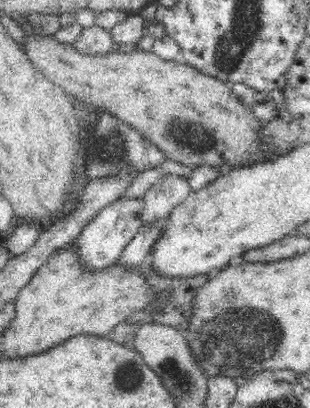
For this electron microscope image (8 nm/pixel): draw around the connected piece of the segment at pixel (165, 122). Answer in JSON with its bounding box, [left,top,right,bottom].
[21,22,284,170]

